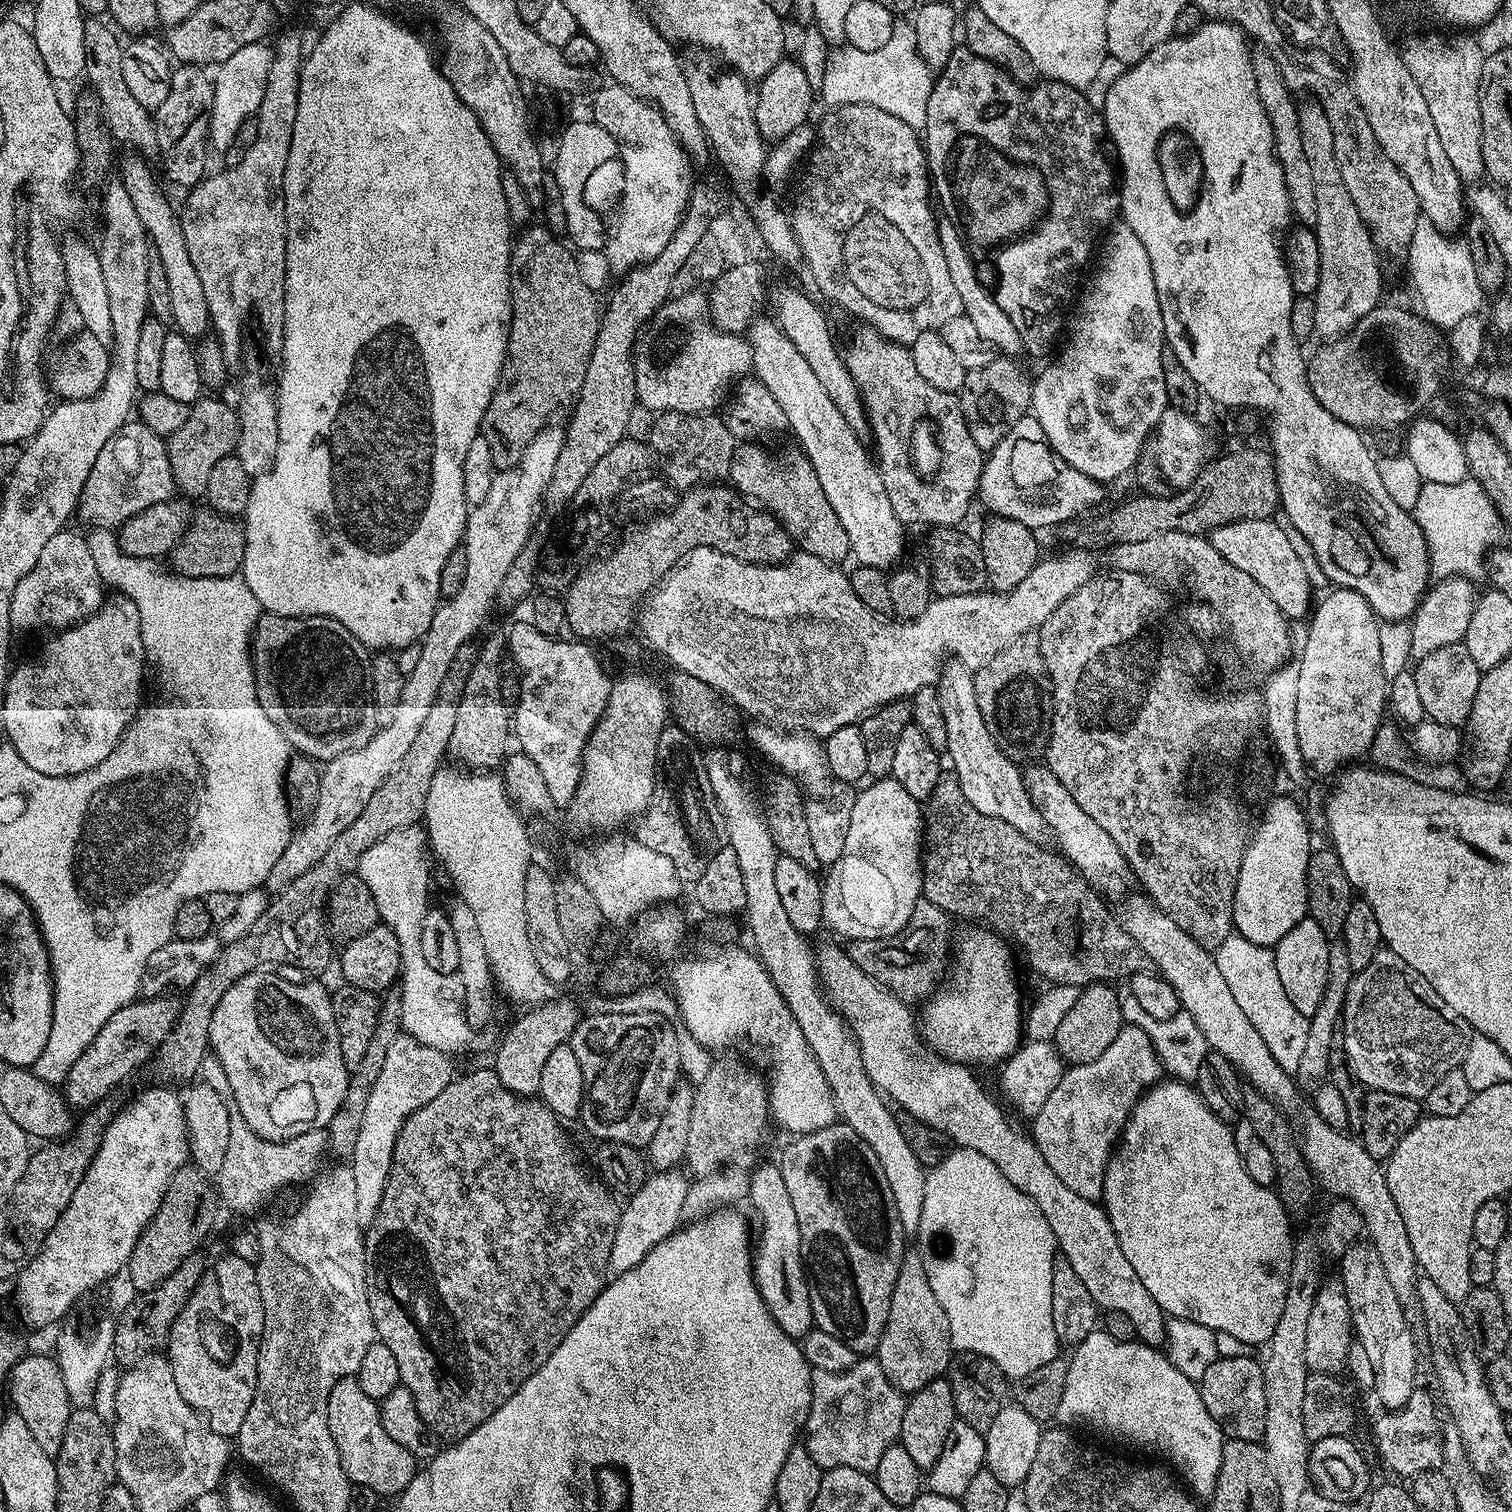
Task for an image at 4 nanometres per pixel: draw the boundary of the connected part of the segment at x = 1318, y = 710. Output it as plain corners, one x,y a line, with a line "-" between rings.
1333,587
1328,591
1323,593
1325,596
1321,598
1320,605
1316,604
1311,609
1308,637
1298,658
1297,732
1302,758
1308,768
1335,773
1359,761
1356,759
1371,749
1376,731
1386,716
1390,681
1382,674
1382,646
1378,639
1381,621
1372,607
1349,588

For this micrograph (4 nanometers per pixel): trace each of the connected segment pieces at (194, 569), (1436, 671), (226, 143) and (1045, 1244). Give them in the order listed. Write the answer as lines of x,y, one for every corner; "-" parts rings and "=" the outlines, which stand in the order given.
204,506
202,510
193,511
192,521
188,523
188,533
180,540
176,548
170,553
171,567
181,576
189,578
222,578
223,576
237,575
244,567
246,554
246,534
243,523
231,516
221,516
211,508
=
1462,642
1442,646
1442,650
1434,650
1432,654
1426,654
1426,658
1415,661
1412,677
1414,682
1418,682
1425,717
1448,730
1454,730
1459,724
1460,727
1467,725
1481,675
1482,670
1474,666
1474,658
1470,658
1470,650
1466,650
=
247,44
242,50
230,54
223,64
219,65
214,72
214,98
212,110
208,113
208,143
211,151
217,154
227,152
234,142
242,122
253,119
260,108
262,96
266,90
266,78
268,77
268,64
272,61
272,52
269,45
=
953,1147
944,1159
925,1175
922,1218
918,1222
914,1240
920,1243
918,1251
930,1280
930,1290
934,1290
938,1302
942,1302
942,1310
946,1310
946,1318
950,1318
950,1338
956,1352
973,1352
990,1358
990,1362
997,1364
1008,1378
1034,1374
1038,1366
1046,1366
1046,1362
1057,1359
1058,1341
1054,1334
1054,1318
1050,1318
1050,1278
1052,1277
1052,1264
1058,1255
1056,1239
1050,1230
1050,1222
1046,1222
1042,1210
1038,1210
1038,1206
1032,1199
1022,1194
1022,1190
1018,1190
1018,1186
1014,1186
1014,1182
1010,1182
1010,1178
1006,1178
1006,1174
1002,1174
1002,1170
998,1170
998,1166
990,1162
990,1158
986,1158
986,1154
978,1154
978,1150
969,1148

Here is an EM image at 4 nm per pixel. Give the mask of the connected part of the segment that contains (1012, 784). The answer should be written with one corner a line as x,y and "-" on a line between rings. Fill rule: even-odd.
959,662
945,663
938,681
938,691
942,702
942,718
946,718
946,756
952,759
950,768
960,779
966,802
970,802
970,806
974,806
974,810
983,816
1001,820
1028,840
1039,841
1039,836
1046,832
1044,819
1032,804
1021,769
997,746
990,730
986,730
986,722
982,722
973,673

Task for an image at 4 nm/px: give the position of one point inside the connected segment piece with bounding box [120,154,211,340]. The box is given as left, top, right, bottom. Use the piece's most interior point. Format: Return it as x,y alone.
191,314

